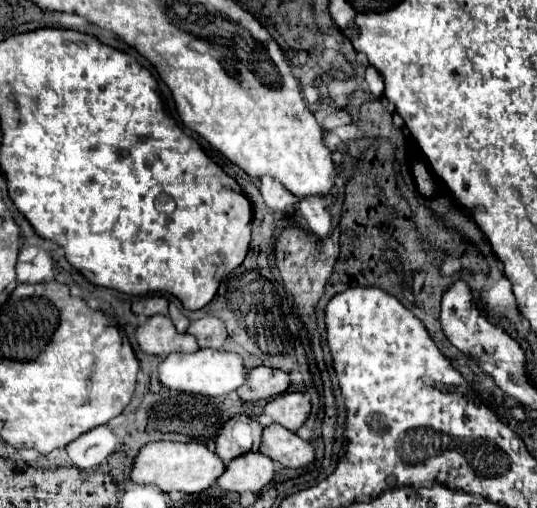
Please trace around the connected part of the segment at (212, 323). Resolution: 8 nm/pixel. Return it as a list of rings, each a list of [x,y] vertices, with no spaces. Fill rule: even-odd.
[[[211,315],[193,321],[189,325],[187,333],[197,339],[199,347],[211,347],[211,349],[221,349],[227,339],[227,331],[225,331],[223,321],[217,317],[211,317]]]

